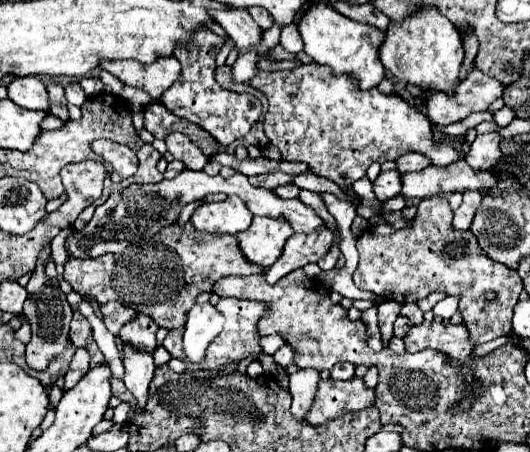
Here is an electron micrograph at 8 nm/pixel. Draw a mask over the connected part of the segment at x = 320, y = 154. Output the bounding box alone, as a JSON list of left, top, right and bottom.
[251,63,461,185]

